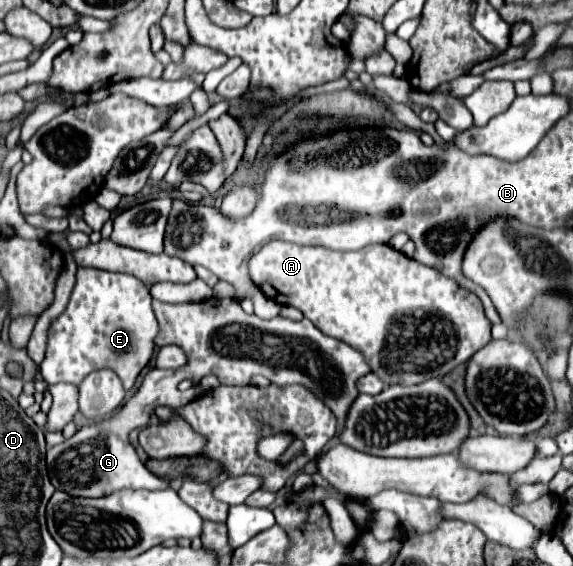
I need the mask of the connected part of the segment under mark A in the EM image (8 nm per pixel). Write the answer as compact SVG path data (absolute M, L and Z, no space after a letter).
M274 240L250 258L248 268L252 282L266 298L302 310L318 330L326 332L326 336L334 336L364 354L372 370L372 374L366 374L356 382L358 390L364 394L380 394L386 384L410 386L440 378L458 364L464 364L474 350L480 350L490 342L492 324L476 294L460 288L452 278L422 266L388 244L366 246L356 252L336 252L322 246L298 246Z

